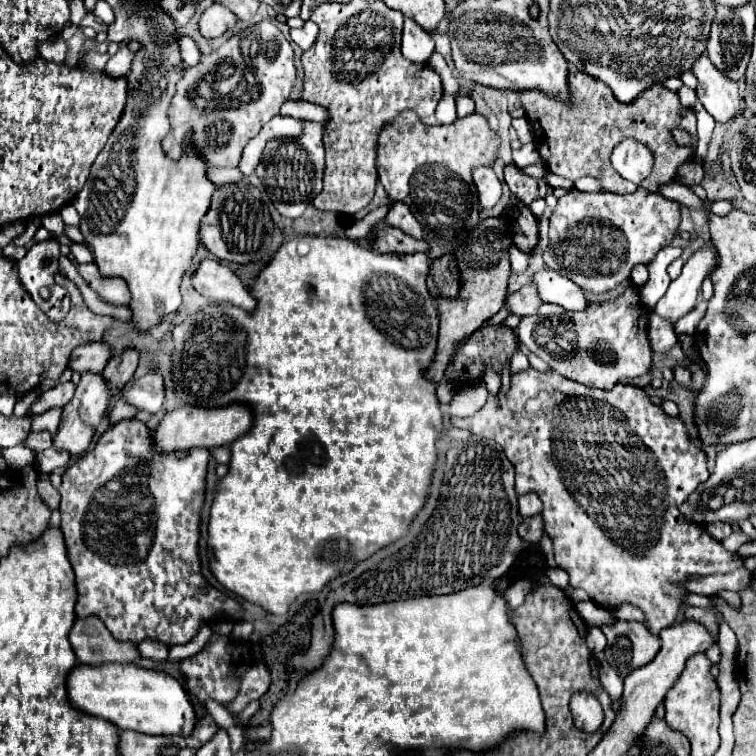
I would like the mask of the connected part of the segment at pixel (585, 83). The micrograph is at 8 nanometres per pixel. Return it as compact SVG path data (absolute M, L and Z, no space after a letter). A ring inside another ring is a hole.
M569 66L569 94L573 104L561 104L545 96L545 92L533 88L519 92L521 108L525 110L533 134L535 144L541 154L541 160L549 170L557 176L577 180L581 176L593 176L601 182L601 192L615 194L633 194L637 186L621 178L611 166L611 152L623 138L635 138L643 142L653 152L653 170L641 182L641 186L649 192L657 192L657 188L665 182L673 182L677 176L677 168L687 162L695 152L685 152L685 148L677 148L673 144L673 136L669 136L669 128L673 124L681 124L681 128L689 128L695 136L695 112L691 108L683 108L679 96L659 84L653 84L645 92L641 92L633 102L619 102L611 88L601 80L589 76L587 72L575 70Z

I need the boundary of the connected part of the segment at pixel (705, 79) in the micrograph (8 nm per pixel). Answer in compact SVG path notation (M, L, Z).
M705 54L693 62L691 72L697 78L695 92L701 104L717 122L727 122L741 114L743 104L737 96L737 84L719 72Z

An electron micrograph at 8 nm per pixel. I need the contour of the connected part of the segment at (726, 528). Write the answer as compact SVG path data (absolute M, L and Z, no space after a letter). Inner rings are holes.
M711 522L711 524L707 524L705 528L707 528L707 532L709 532L715 540L723 540L725 536L729 536L729 534L733 532L727 522Z

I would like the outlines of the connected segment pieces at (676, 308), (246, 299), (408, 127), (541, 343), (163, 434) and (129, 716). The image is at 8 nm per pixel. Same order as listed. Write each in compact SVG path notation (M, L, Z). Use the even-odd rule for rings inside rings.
M713 244L701 246L685 264L677 280L669 284L665 296L655 304L655 312L671 322L683 318L693 310L699 288L707 276L719 266L719 252Z
M211 258L199 262L195 274L191 276L191 284L199 294L213 302L229 302L247 312L253 312L257 304L247 286L231 272L231 268Z
M405 110L387 122L377 136L377 176L393 202L401 200L409 206L429 238L457 246L469 238L463 222L469 226L479 222L471 170L491 166L497 144L497 134L489 132L487 120L479 114L447 126L429 126L413 110Z
M627 286L625 292L617 298L601 298L601 300L587 298L587 308L581 312L571 312L557 304L541 304L535 314L521 318L517 326L517 336L519 342L525 344L541 360L545 360L551 370L579 384L609 390L625 378L637 378L651 370L653 350L649 344L647 326L649 326L649 308L643 304L641 292L635 290L633 286Z
M185 404L173 412L167 412L161 418L159 426L153 430L153 450L157 454L171 454L177 450L227 446L239 436L249 432L251 420L253 420L251 410L241 404L231 404L229 408L203 408L203 406Z
M77 664L67 676L67 694L73 708L109 720L119 730L157 736L189 736L195 726L195 710L183 686L163 672L145 670L135 664Z

